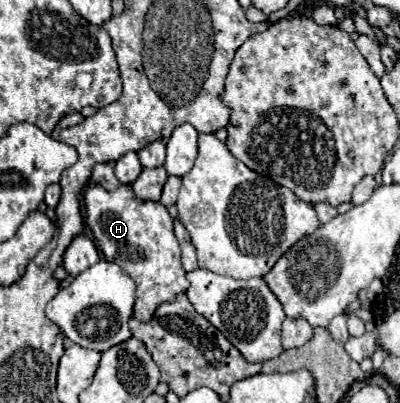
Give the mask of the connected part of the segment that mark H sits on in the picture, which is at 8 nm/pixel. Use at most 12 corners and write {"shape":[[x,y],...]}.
{"shape":[[130,185],[84,191],[104,257],[136,283],[136,319],[188,291],[172,217]]}

